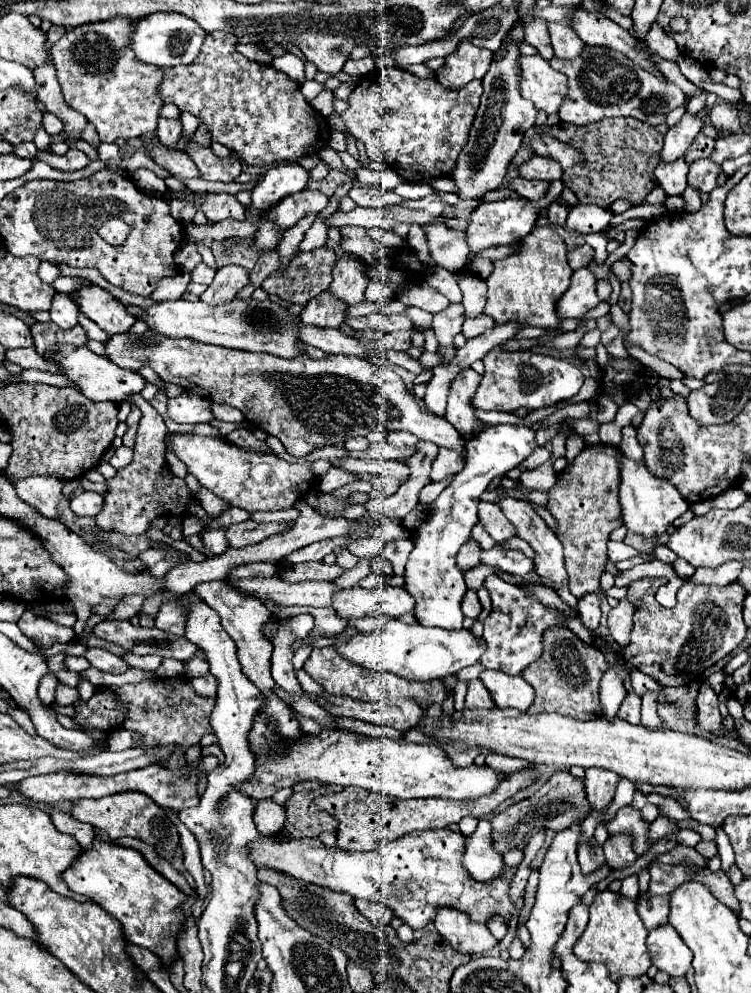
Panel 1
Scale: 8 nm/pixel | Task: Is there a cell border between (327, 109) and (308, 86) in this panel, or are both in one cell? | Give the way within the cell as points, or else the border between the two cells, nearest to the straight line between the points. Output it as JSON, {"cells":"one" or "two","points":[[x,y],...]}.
{"cells":"two","points":[[310,102],[313,101],[313,99],[315,99],[317,95],[320,95],[325,90]]}

